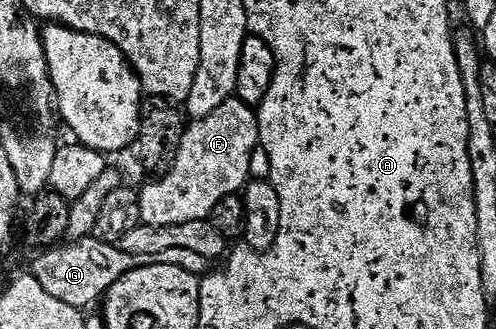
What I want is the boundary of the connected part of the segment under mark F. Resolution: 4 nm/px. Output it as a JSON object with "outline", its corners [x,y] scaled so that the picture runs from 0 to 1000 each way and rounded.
{"outline":[[[478,292],[462,298],[435,340],[393,359],[373,386],[363,456],[351,505],[335,529],[302,547],[282,578],[282,657],[290,687],[337,687],[339,681],[379,681],[379,669],[421,666],[427,632],[452,608],[452,596],[480,590],[506,550],[504,502],[512,492],[512,456],[522,453],[520,353],[514,325],[492,316]]]}

